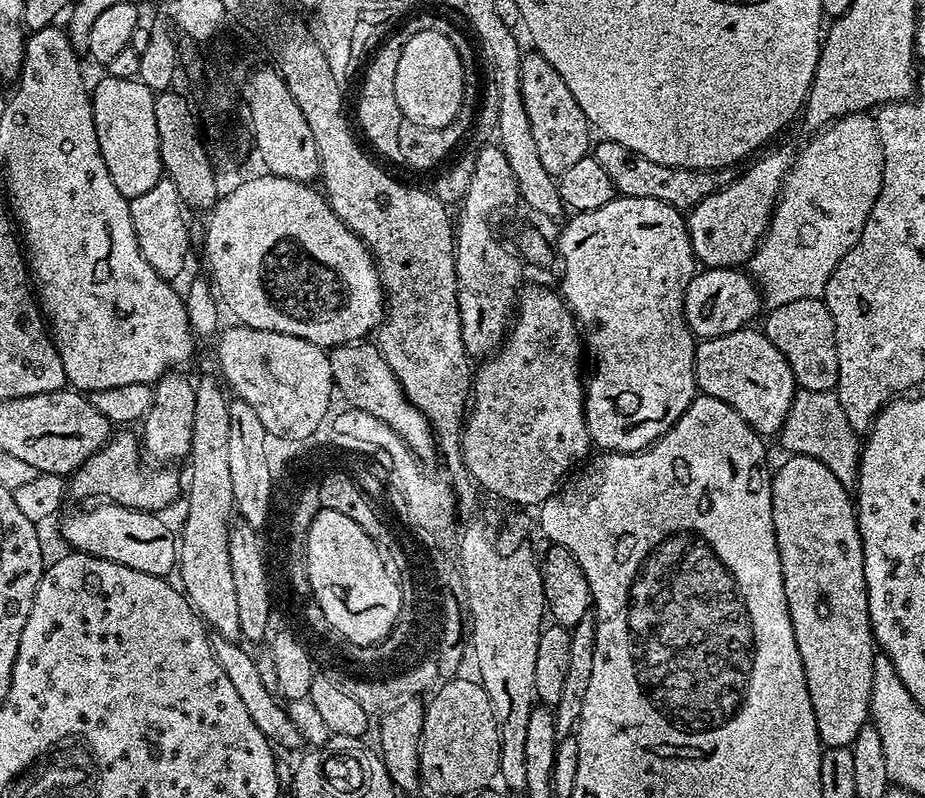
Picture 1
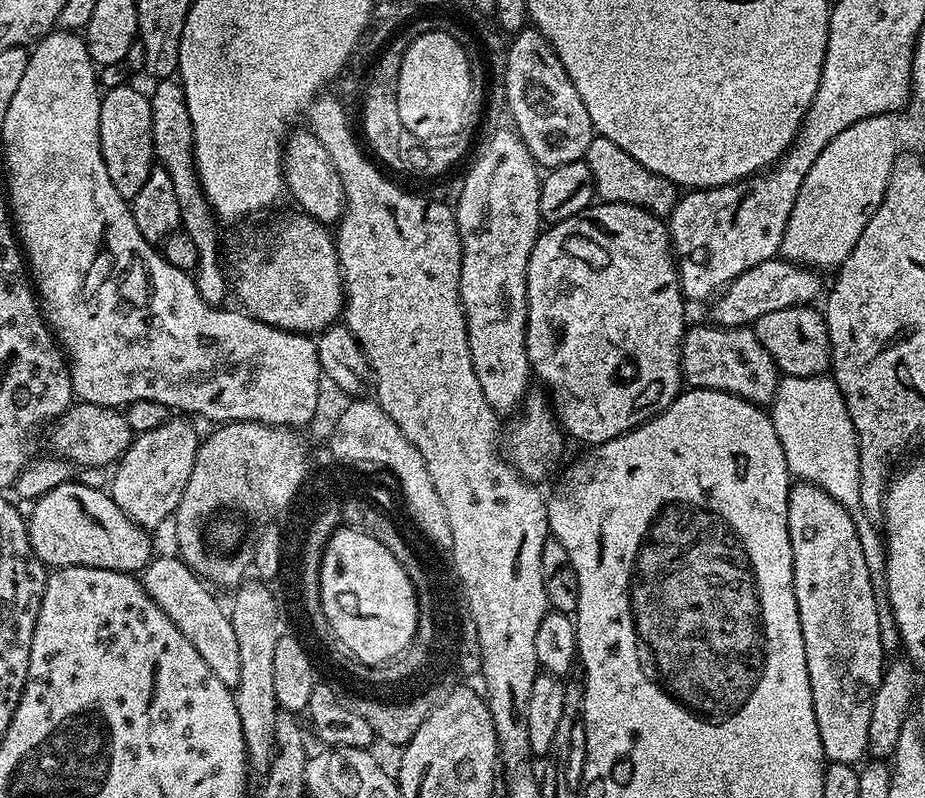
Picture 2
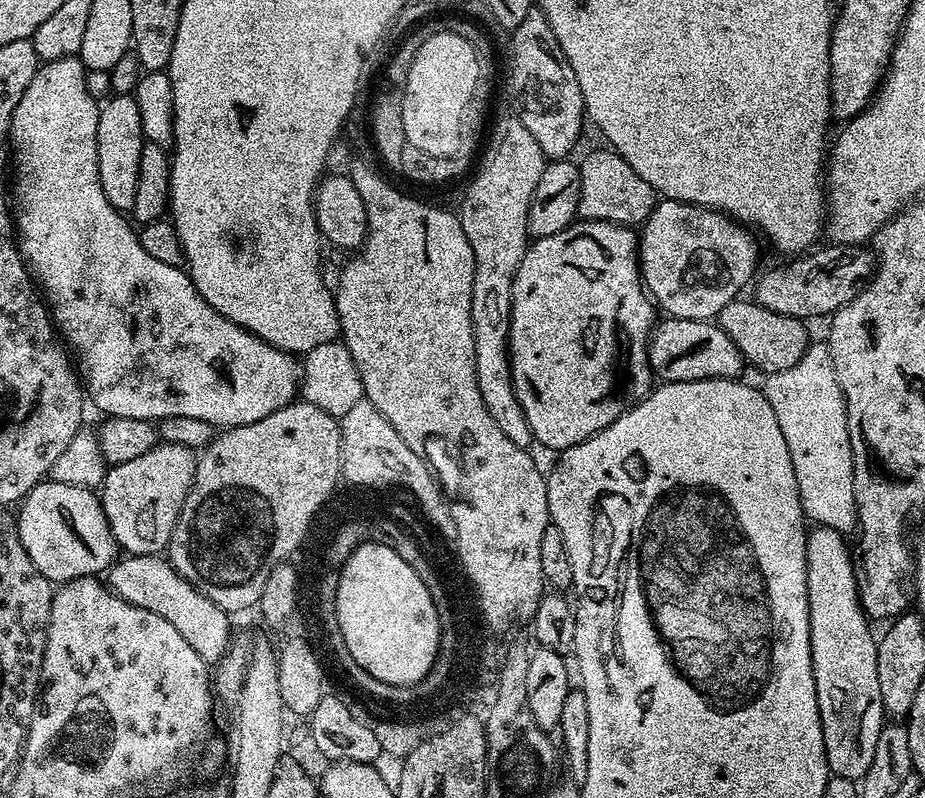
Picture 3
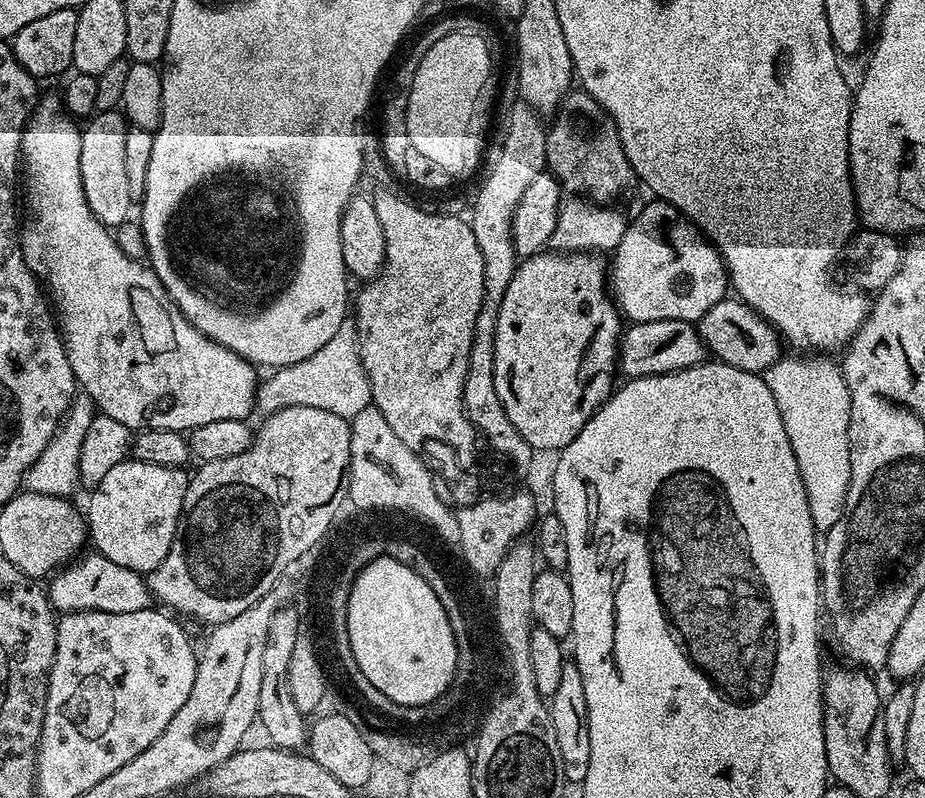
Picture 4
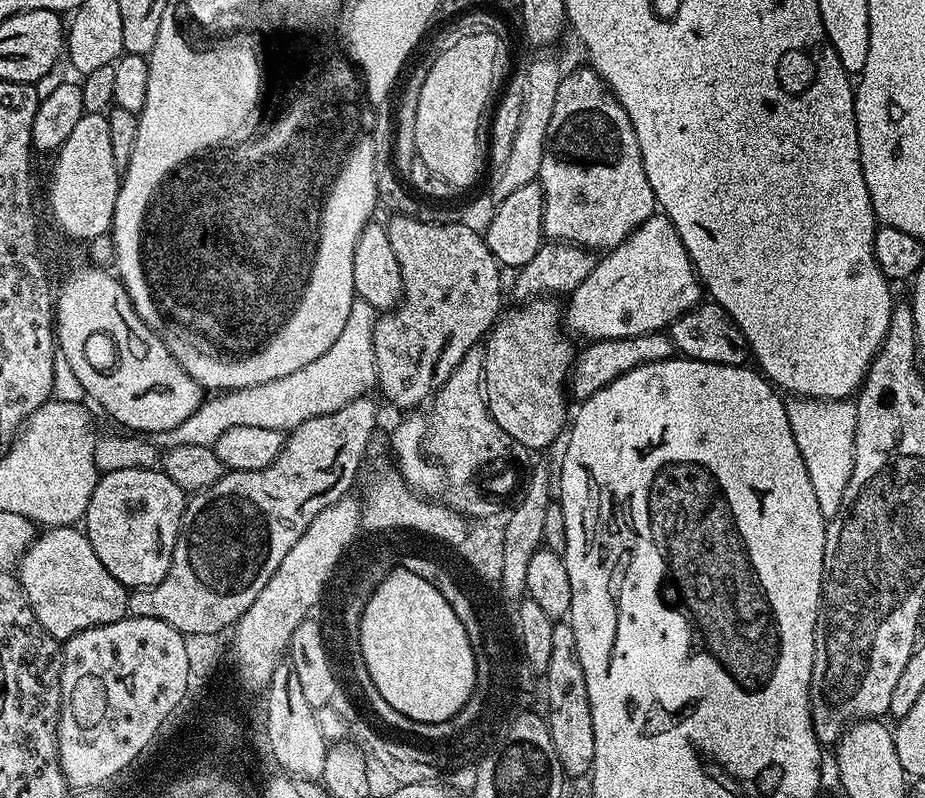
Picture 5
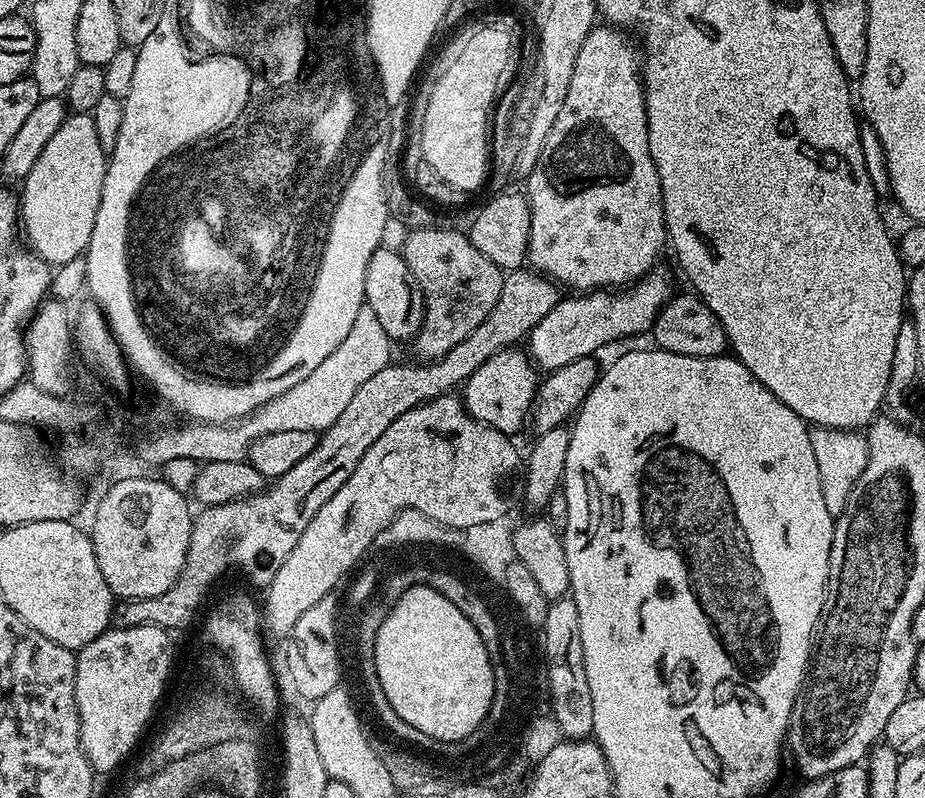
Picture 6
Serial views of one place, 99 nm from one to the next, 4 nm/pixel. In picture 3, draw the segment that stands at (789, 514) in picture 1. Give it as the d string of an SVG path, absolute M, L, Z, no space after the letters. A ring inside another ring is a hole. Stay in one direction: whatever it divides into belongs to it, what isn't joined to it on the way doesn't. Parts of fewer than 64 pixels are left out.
M813 527L806 542L806 586L808 587L808 609L810 610L810 654L812 673L816 687L818 714L822 726L822 738L826 750L826 762L831 775L847 780L860 781L870 770L874 758L874 746L878 734L886 723L882 706L882 690L878 686L877 637L872 637L873 625L860 604L860 592L856 588L854 556L848 553L848 544L841 533L833 528Z

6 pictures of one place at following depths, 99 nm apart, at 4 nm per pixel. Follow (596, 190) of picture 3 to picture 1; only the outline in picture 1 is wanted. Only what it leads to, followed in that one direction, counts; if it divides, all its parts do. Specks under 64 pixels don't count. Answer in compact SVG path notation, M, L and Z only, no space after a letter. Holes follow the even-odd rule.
M601 139L600 145L595 145L594 155L598 163L614 182L616 191L621 196L634 198L658 198L670 206L681 210L691 210L696 207L702 198L710 198L712 194L720 191L734 179L733 173L728 170L709 170L707 168L675 168L662 166L658 162L650 162L650 158L642 158L626 146L613 140Z

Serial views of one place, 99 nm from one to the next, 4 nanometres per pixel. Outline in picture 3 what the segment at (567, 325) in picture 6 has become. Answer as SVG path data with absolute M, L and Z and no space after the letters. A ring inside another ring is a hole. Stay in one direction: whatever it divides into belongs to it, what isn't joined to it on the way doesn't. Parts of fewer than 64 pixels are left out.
M661 199L638 232L640 278L644 281L644 287L648 295L652 297L655 307L659 309L661 313L678 320L712 320L713 318L719 317L720 311L722 311L730 301L737 299L737 297L743 293L740 291L742 291L748 283L748 287L753 283L754 277L757 275L756 263L760 260L760 248L756 245L755 239L757 240L757 237L753 235L745 225L741 224L739 220L733 220L732 217L725 214L725 212L718 212L714 208L702 208L699 204L687 204L681 200Z

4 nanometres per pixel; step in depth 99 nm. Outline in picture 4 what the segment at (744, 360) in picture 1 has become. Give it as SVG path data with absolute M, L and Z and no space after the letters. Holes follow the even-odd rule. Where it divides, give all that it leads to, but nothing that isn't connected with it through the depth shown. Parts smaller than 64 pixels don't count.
M655 320L629 323L623 329L618 353L618 372L624 378L637 380L643 376L661 376L705 363L706 349L697 325L687 320Z

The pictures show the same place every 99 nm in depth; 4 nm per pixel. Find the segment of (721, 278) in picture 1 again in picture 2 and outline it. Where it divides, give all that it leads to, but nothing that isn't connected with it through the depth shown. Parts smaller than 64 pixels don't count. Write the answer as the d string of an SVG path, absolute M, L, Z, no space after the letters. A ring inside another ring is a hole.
M783 258L758 262L758 266L738 274L738 278L731 280L723 293L711 301L711 323L722 328L742 328L755 325L762 314L771 314L773 310L786 310L799 304L811 305L815 301L812 299L820 292L820 276L819 271Z

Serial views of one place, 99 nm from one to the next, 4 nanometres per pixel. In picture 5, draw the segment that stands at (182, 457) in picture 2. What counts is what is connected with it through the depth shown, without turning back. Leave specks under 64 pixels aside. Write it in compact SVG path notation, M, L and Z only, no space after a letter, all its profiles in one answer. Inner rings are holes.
M131 468L105 472L94 486L90 504L82 519L82 531L90 546L94 546L98 562L102 562L102 566L106 566L106 570L110 570L110 574L114 574L114 578L118 578L118 582L122 582L125 588L149 588L162 582L162 578L166 578L166 570L170 570L185 503L185 492L163 470Z

